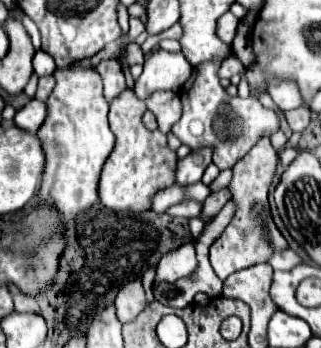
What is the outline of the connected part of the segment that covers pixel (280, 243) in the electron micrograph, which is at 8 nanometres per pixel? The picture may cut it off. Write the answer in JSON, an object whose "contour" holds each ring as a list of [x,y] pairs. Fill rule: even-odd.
{"contour":[[[268,137],[258,139],[258,143],[250,149],[250,153],[234,165],[234,177],[230,183],[232,199],[238,203],[236,215],[232,223],[224,229],[224,233],[210,245],[210,263],[214,273],[224,281],[228,275],[252,267],[256,263],[264,263],[276,249],[286,249],[288,243],[276,229],[270,207],[268,207],[268,187],[272,183],[272,175],[276,171],[276,151]]]}

